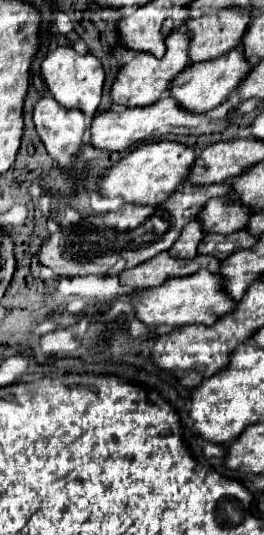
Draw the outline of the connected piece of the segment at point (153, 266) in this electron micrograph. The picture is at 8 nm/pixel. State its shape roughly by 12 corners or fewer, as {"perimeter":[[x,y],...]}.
{"perimeter":[[167,251],[119,273],[127,289],[157,287],[169,277],[219,273],[219,261],[199,255],[175,261]]}

